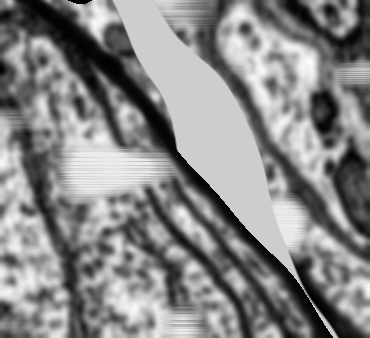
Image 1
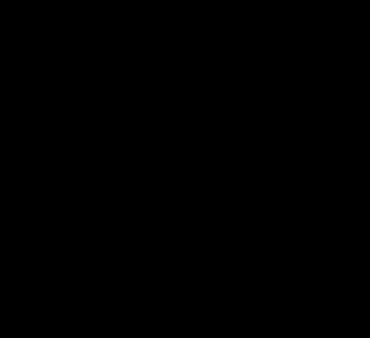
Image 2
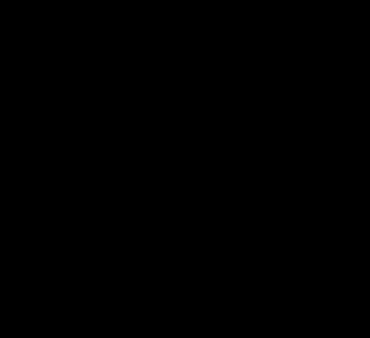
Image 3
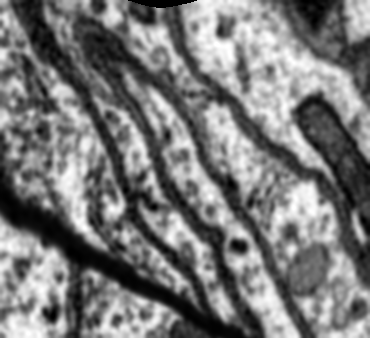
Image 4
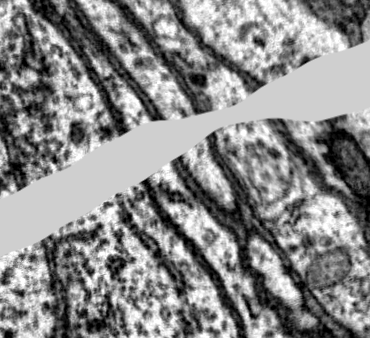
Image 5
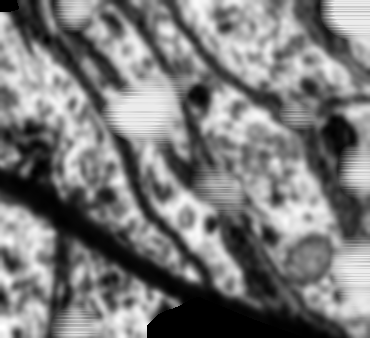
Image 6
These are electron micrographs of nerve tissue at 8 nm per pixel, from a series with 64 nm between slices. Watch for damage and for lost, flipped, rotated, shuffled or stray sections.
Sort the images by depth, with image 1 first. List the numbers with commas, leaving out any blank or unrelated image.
1, 4, 5, 6

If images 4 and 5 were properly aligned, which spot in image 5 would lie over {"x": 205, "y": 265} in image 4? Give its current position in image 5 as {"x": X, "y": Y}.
{"x": 223, "y": 263}

